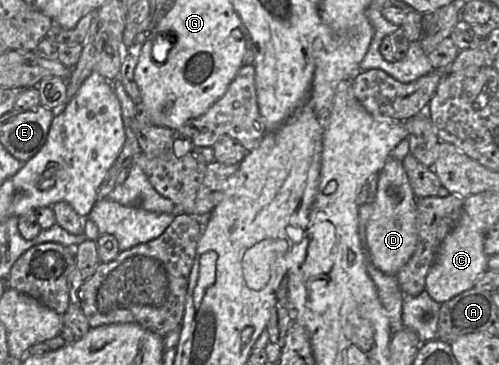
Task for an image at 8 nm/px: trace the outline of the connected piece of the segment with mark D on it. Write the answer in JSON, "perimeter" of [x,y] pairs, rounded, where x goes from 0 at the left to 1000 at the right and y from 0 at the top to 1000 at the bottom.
{"perimeter":[[[782,430],[758,482],[747,581],[733,619],[733,658],[743,721],[764,745],[794,756],[836,671],[834,537],[806,441]]]}

